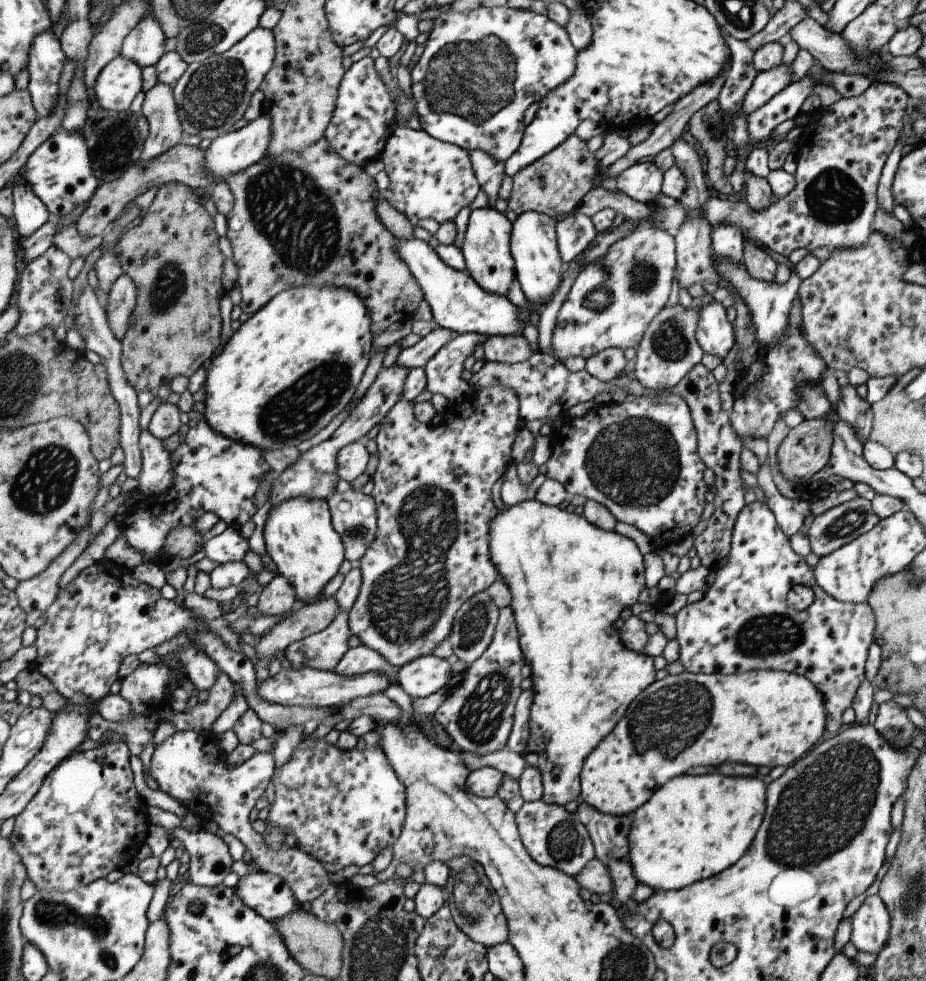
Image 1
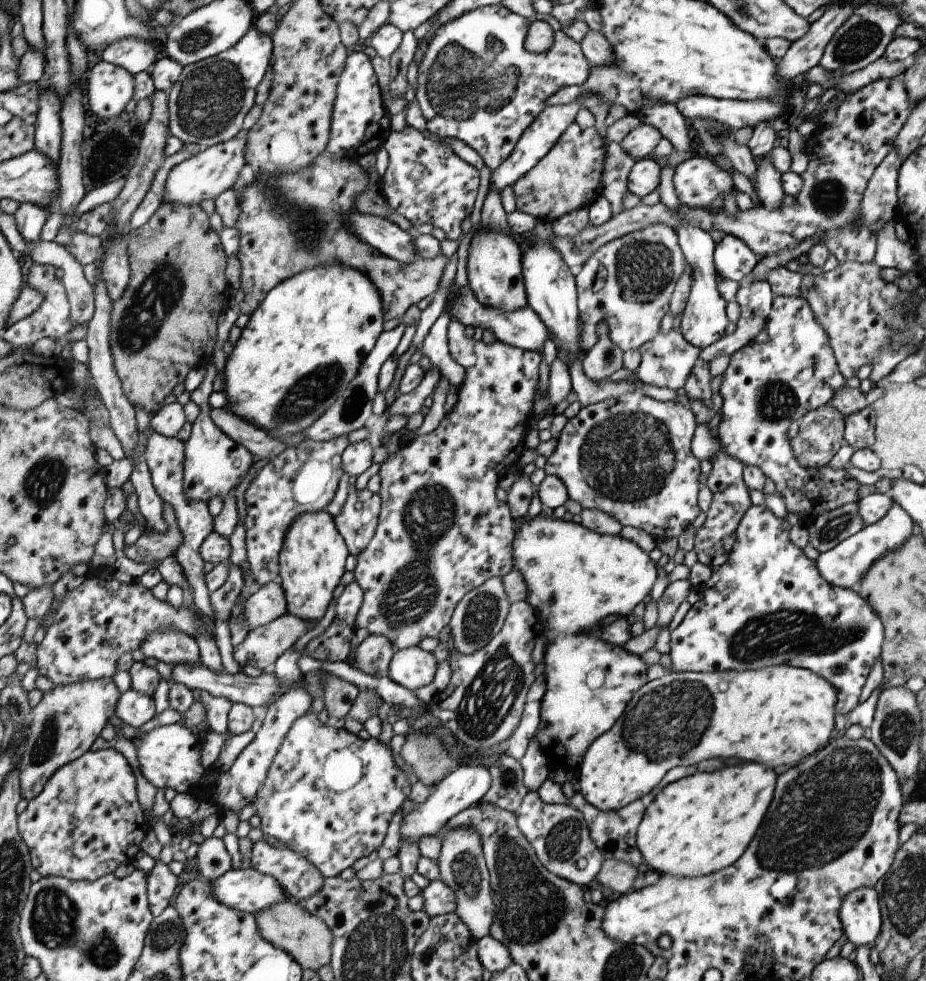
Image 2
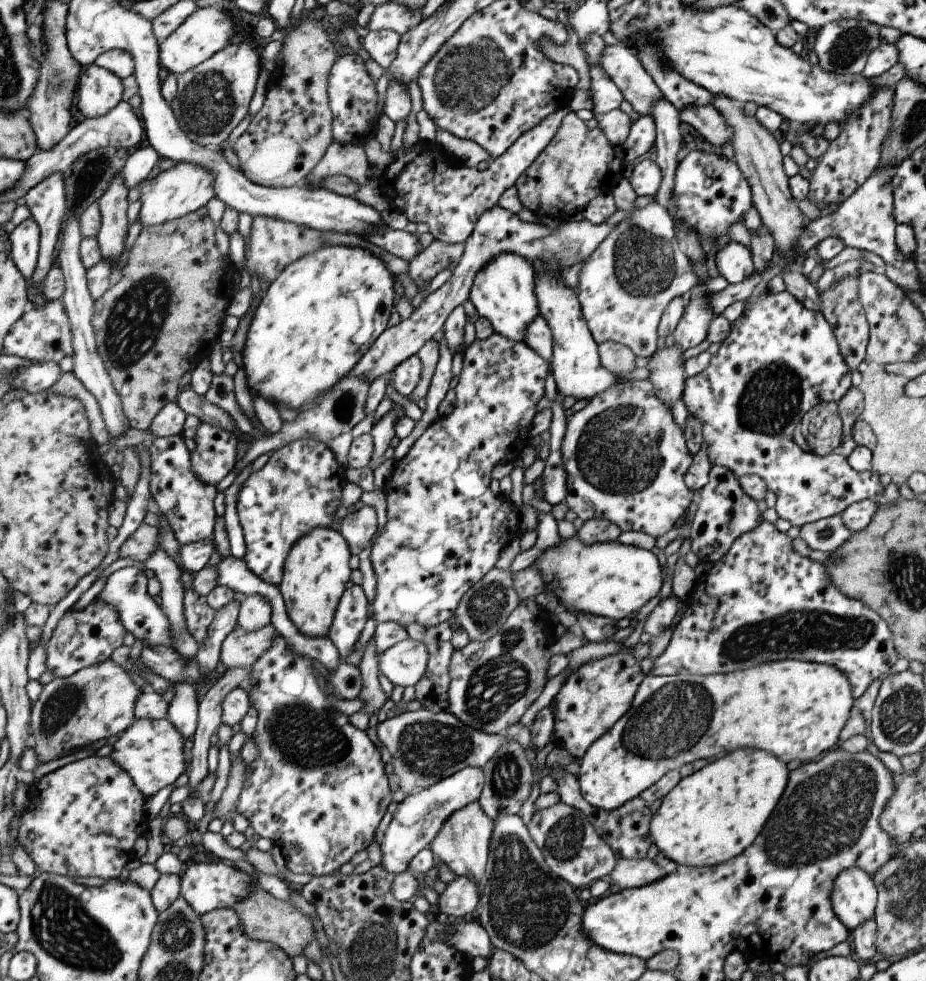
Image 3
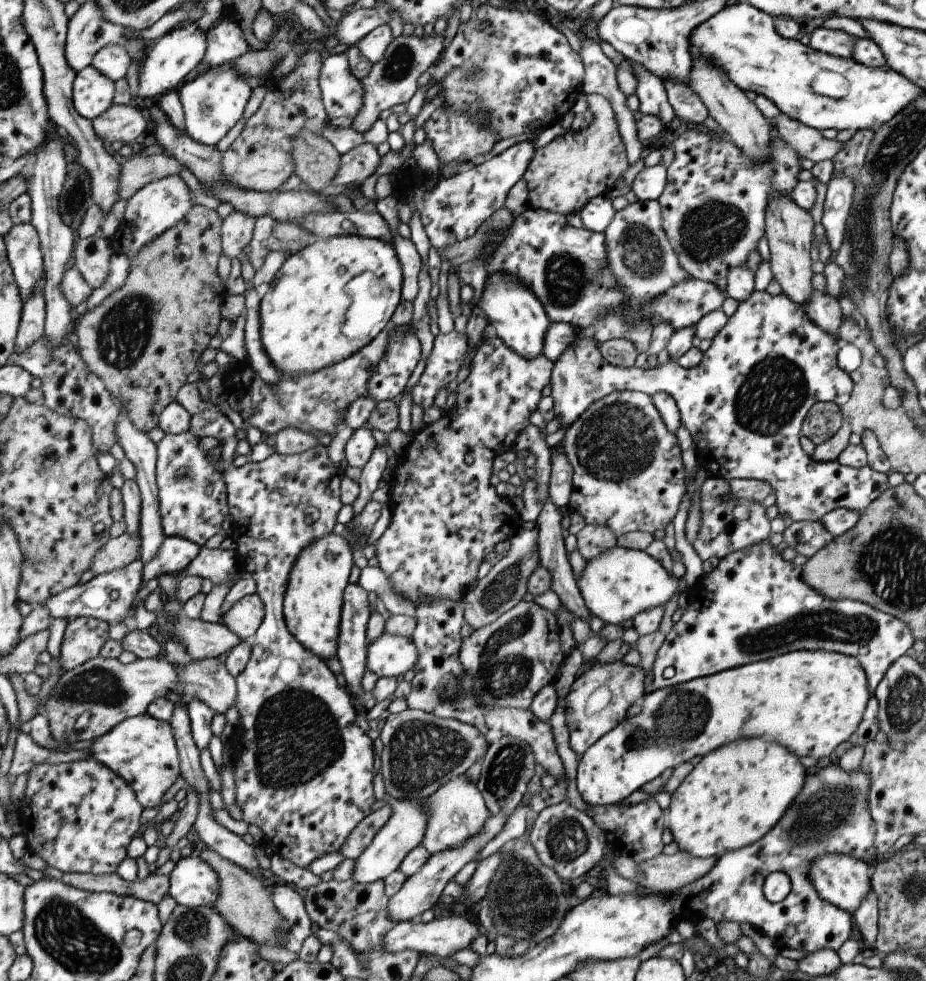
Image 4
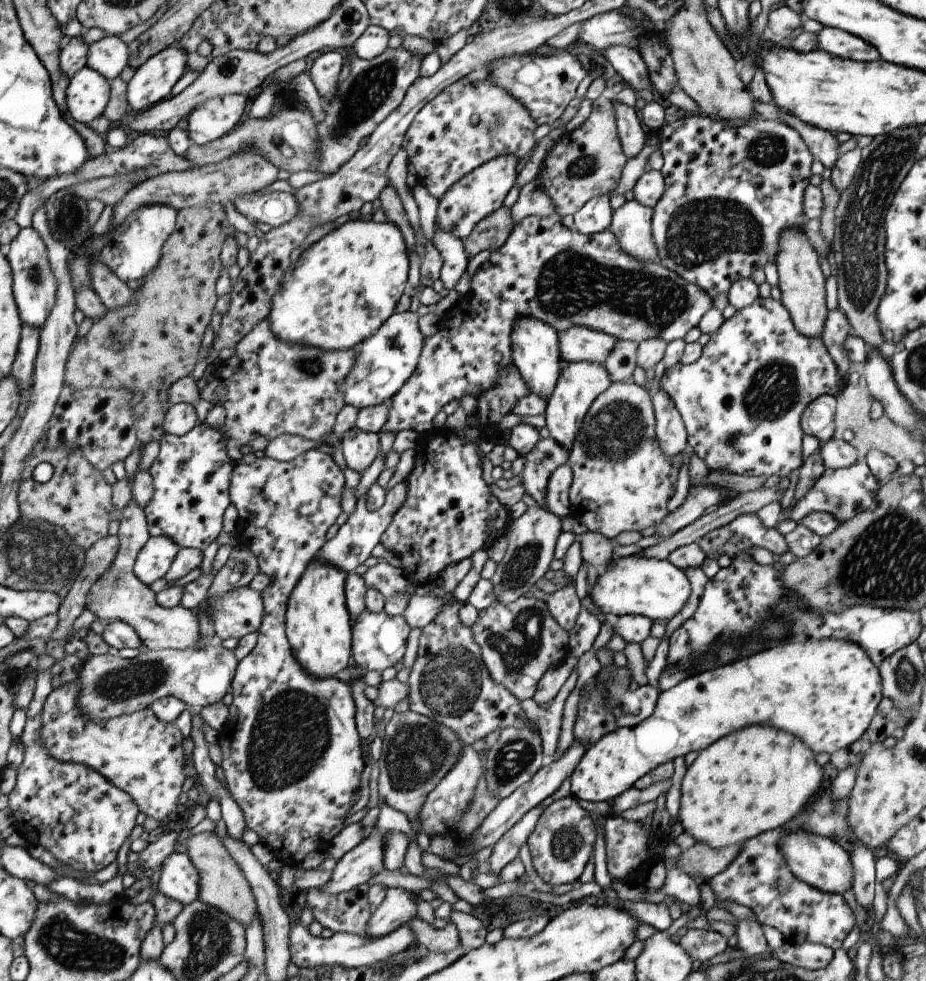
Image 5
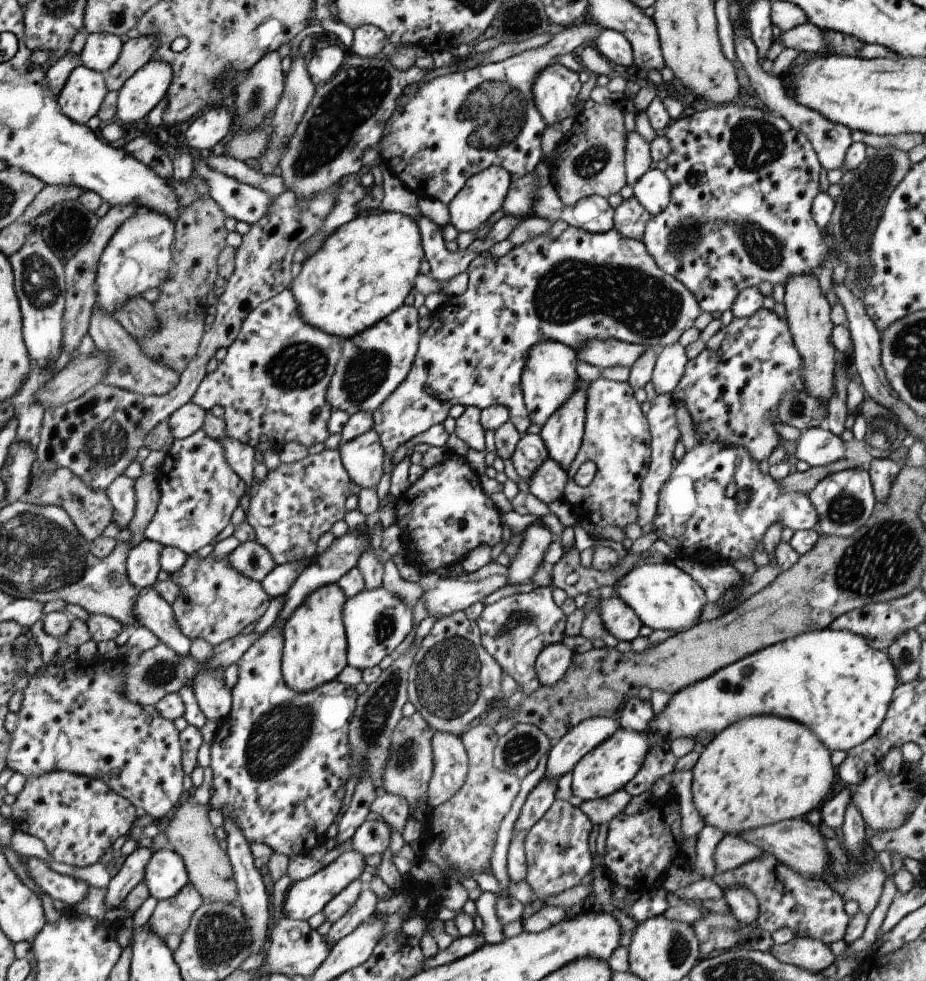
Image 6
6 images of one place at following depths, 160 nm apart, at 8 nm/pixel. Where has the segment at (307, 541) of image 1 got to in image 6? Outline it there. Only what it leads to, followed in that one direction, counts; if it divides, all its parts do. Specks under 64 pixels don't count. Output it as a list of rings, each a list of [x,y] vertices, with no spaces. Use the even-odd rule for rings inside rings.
[[[337,583],[320,586],[303,598],[283,623],[280,667],[284,683],[292,691],[312,691],[335,680],[346,665],[346,636],[341,614],[345,599]]]

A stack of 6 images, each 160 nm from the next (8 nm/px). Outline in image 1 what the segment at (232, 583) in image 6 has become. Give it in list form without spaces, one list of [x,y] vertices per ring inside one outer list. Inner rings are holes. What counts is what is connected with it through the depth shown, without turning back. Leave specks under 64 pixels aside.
[[[281,575],[275,576],[263,586],[258,596],[257,608],[262,616],[279,616],[289,612],[297,602],[291,584]]]

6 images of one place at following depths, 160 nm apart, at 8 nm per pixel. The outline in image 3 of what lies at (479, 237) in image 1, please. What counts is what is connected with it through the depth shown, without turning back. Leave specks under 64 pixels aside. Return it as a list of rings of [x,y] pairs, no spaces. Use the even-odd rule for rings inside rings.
[[[499,253],[475,273],[467,300],[479,317],[491,323],[495,333],[512,341],[523,341],[524,330],[539,316],[532,262],[513,253]]]

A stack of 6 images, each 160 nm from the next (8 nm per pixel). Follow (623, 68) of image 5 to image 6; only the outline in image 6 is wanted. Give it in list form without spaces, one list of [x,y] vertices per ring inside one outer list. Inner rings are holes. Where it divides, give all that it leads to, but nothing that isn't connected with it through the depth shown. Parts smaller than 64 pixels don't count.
[[[601,29],[601,33],[594,40],[593,46],[608,62],[614,62],[623,68],[634,63],[632,59],[632,48],[625,37],[611,29]]]

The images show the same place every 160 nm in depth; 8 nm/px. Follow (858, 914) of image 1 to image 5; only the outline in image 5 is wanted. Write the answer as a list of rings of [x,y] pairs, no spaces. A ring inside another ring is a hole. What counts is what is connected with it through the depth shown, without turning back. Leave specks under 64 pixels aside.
[[[801,829],[784,835],[778,842],[778,849],[790,871],[805,884],[817,890],[841,896],[852,885],[852,864],[850,854],[832,839],[806,833]]]

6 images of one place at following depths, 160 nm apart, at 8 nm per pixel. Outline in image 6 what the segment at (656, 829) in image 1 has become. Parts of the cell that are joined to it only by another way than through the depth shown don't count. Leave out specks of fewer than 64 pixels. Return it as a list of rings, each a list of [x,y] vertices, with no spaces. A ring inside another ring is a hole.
[[[775,715],[742,718],[718,732],[698,755],[697,761],[690,770],[692,774],[690,783],[691,802],[693,802],[697,814],[703,820],[703,824],[717,828],[724,835],[737,835],[741,831],[770,825],[785,819],[804,818],[807,810],[813,810],[816,806],[819,807],[821,800],[827,796],[831,780],[835,778],[833,767],[829,761],[829,751],[826,746],[823,746],[823,743],[807,727],[803,728],[802,724],[791,722],[791,720],[781,720],[781,718],[775,718]]]

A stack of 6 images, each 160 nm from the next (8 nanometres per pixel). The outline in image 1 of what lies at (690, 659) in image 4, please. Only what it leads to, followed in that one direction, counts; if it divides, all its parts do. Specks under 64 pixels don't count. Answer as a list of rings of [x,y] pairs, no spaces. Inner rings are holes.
[[[760,498],[755,500],[753,503],[744,505],[736,516],[734,527],[730,536],[730,549],[727,555],[727,564],[721,569],[717,568],[714,574],[713,584],[703,592],[703,598],[694,603],[686,603],[683,608],[679,609],[679,612],[674,614],[676,622],[676,635],[674,639],[678,642],[679,652],[678,660],[682,664],[685,671],[690,673],[705,673],[715,674],[717,672],[722,675],[746,673],[757,669],[763,670],[774,670],[774,671],[785,671],[788,673],[795,673],[796,675],[805,677],[815,688],[819,691],[822,696],[822,701],[825,709],[825,722],[824,730],[835,734],[841,726],[841,713],[845,708],[849,708],[852,703],[857,687],[861,684],[864,679],[864,662],[866,659],[868,646],[874,640],[875,621],[871,610],[871,607],[867,602],[865,603],[842,603],[837,599],[831,598],[828,594],[823,592],[822,588],[814,581],[812,568],[806,566],[804,558],[797,556],[790,547],[788,536],[783,534],[783,531],[777,526],[776,520],[773,514],[764,501]],[[806,584],[811,588],[814,594],[813,602],[802,611],[795,610],[793,606],[789,605],[786,599],[787,590],[790,587]]]

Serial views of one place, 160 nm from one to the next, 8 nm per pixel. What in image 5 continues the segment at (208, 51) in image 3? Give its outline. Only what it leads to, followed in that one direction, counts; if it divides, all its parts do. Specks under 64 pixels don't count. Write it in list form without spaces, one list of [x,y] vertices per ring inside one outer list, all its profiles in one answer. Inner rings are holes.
[[[169,45],[157,54],[146,60],[139,68],[135,69],[129,82],[126,82],[126,101],[130,111],[137,113],[141,108],[152,107],[156,102],[169,97],[171,87],[179,80],[186,70],[186,52],[175,45]]]

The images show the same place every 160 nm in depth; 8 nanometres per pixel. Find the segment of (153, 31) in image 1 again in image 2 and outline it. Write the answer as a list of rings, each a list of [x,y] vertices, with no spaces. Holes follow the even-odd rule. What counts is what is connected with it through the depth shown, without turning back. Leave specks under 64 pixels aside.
[[[123,38],[101,52],[101,61],[122,67],[131,75],[148,70],[157,60],[151,42],[143,38]]]

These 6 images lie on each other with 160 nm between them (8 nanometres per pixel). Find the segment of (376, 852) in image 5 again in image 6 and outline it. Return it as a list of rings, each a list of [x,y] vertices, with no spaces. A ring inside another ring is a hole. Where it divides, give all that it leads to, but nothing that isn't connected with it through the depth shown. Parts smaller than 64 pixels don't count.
[[[349,849],[327,863],[323,868],[314,872],[311,876],[294,882],[285,893],[282,912],[290,919],[306,921],[310,916],[317,914],[339,891],[342,891],[347,884],[358,878],[365,866],[365,860],[361,853]]]

